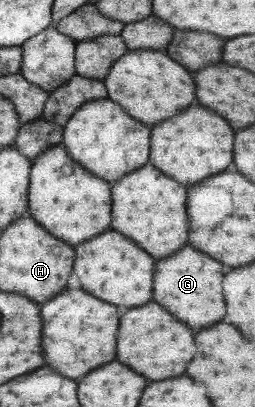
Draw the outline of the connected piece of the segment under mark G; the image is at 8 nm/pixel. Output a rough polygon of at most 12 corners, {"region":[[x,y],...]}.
{"region":[[183,246],[154,261],[153,300],[189,328],[225,314],[221,264]]}

